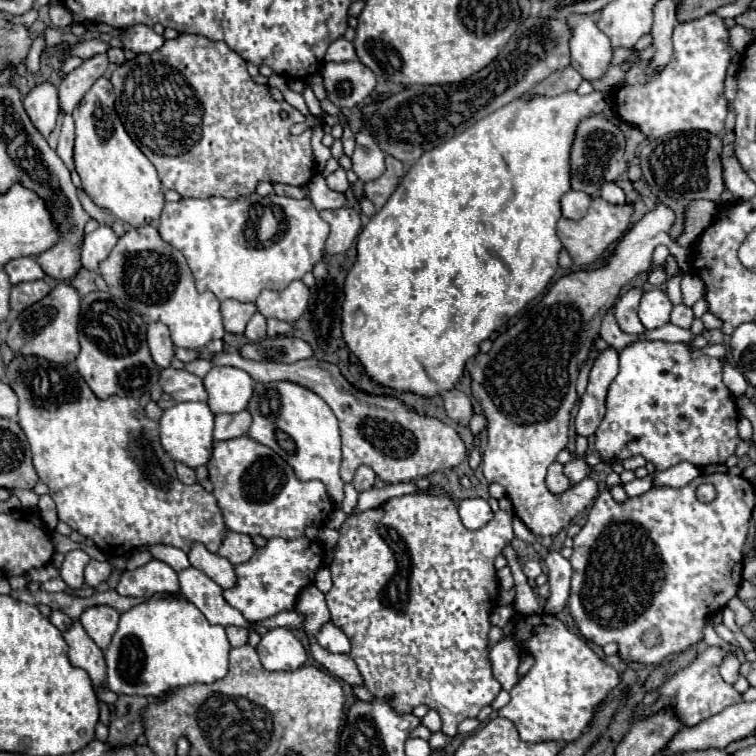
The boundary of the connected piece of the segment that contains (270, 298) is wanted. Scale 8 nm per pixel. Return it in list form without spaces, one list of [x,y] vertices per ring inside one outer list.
[[[293,281],[287,289],[283,291],[261,291],[257,297],[255,305],[261,315],[281,319],[287,323],[295,323],[307,309],[309,305],[309,289],[305,287],[303,281]]]

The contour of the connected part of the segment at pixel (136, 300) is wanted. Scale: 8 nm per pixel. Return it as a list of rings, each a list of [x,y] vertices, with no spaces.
[[[151,225],[129,229],[119,237],[115,249],[99,265],[99,273],[109,285],[109,293],[127,303],[135,313],[143,315],[147,323],[165,323],[175,347],[203,349],[209,341],[221,339],[225,333],[217,297],[195,289],[195,279],[181,251],[165,243]]]

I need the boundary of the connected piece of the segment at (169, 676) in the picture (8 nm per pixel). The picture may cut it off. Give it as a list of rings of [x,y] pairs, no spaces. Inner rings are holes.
[[[155,595],[149,601],[121,613],[119,627],[113,635],[109,649],[105,651],[107,661],[107,687],[113,693],[139,695],[139,697],[165,697],[181,687],[195,683],[215,683],[227,675],[231,645],[221,625],[211,625],[205,615],[189,601],[179,597]]]

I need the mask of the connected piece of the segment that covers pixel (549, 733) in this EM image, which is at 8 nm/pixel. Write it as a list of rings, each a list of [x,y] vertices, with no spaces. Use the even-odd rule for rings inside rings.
[[[533,613],[513,617],[513,639],[535,659],[527,675],[511,689],[511,701],[499,709],[499,717],[511,719],[519,737],[527,743],[557,741],[569,743],[585,731],[593,719],[593,707],[619,685],[619,673],[605,663],[581,637],[573,635],[557,617]]]

